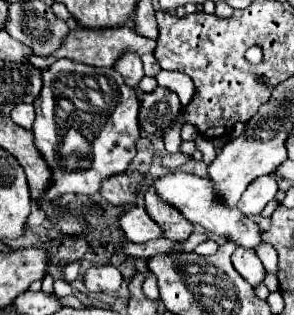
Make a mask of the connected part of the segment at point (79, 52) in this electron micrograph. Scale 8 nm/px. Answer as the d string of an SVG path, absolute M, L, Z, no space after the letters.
M77 26L75 30L71 30L61 46L57 48L57 52L49 54L49 56L37 56L37 54L31 54L27 60L31 64L35 64L35 68L39 70L47 70L55 60L59 58L67 58L67 60L73 60L73 62L81 62L81 64L89 64L89 66L113 66L117 56L121 56L121 52L139 52L141 54L151 54L153 48L157 46L155 40L149 40L149 38L143 38L143 36L137 36L137 32L133 32L131 26L119 26L119 28L97 28L97 30L91 30L91 28L81 28Z

